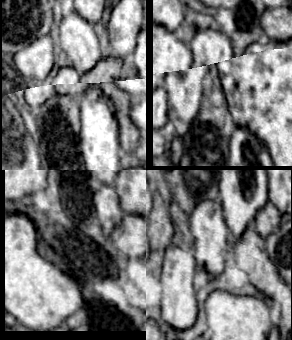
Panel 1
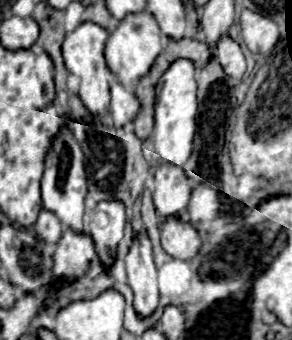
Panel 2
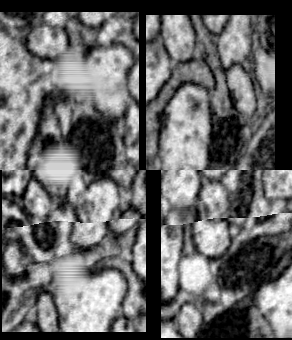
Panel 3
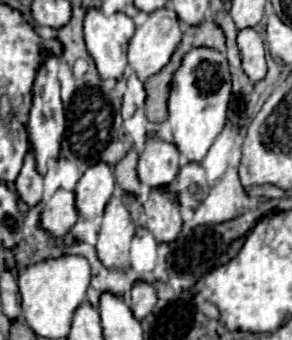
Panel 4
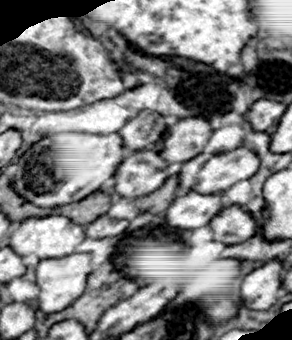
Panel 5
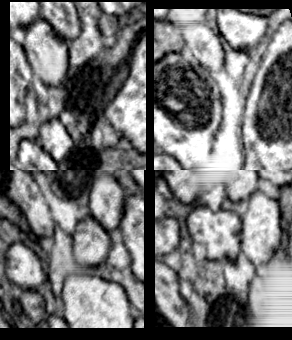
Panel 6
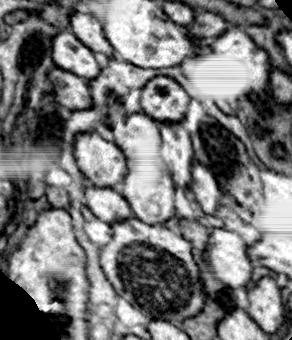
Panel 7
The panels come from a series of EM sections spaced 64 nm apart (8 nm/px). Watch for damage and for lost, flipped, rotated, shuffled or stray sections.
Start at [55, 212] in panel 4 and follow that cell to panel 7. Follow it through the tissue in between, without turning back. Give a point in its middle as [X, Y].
[163, 101]

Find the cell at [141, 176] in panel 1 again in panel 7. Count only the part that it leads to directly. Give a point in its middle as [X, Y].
[149, 194]

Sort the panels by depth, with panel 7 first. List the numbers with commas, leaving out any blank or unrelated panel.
7, 6, 5, 4, 3, 2, 1

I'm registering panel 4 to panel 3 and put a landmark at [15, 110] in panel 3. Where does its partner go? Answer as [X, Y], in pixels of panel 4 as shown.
[17, 82]

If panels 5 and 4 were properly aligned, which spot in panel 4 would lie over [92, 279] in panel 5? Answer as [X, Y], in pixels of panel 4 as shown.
[90, 59]

